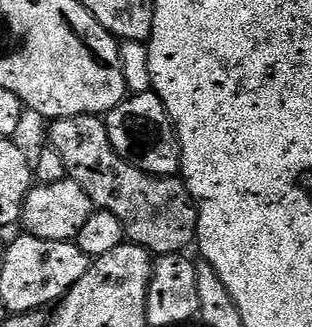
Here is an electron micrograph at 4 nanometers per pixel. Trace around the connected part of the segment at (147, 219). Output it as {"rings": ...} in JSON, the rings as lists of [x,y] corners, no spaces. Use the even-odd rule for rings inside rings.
{"rings":[[[80,114],[70,118],[58,118],[52,123],[49,130],[48,145],[59,152],[63,160],[63,168],[66,175],[87,192],[87,196],[93,201],[94,207],[99,210],[111,212],[116,216],[119,224],[123,224],[126,239],[142,246],[154,256],[163,254],[179,254],[188,251],[188,246],[194,245],[197,237],[197,208],[193,205],[193,198],[189,195],[189,189],[180,177],[160,178],[154,174],[143,172],[135,168],[127,160],[123,160],[115,152],[111,140],[107,136],[107,128],[104,121],[96,114]]]}

